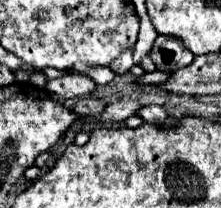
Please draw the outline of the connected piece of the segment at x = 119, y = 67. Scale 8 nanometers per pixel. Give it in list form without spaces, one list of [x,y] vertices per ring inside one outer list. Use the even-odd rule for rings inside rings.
[[[128,47],[128,49],[124,49],[112,63],[110,63],[110,67],[112,67],[112,71],[114,73],[118,73],[118,75],[124,75],[124,73],[128,73],[130,69],[132,69],[132,53],[134,53],[134,49],[132,47]]]

